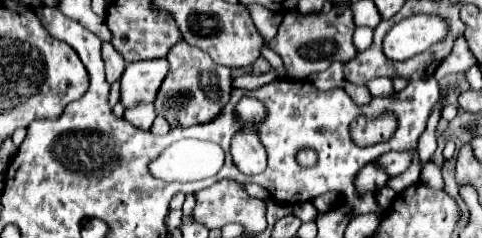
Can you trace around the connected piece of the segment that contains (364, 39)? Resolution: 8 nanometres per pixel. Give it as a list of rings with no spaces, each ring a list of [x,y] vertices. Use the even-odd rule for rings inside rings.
[[[355,29],[355,33],[353,33],[353,43],[357,45],[357,53],[365,51],[365,49],[371,45],[371,41],[373,41],[371,29]]]

